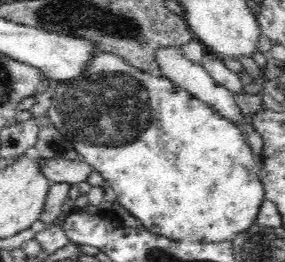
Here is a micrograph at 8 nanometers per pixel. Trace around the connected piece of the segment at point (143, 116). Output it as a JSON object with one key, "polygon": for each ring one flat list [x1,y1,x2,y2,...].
{"polygon":[[101,53,89,65,83,77,75,81,65,81,53,84,52,103,48,109,49,121,57,124,57,128,69,138,69,141,80,153,81,158,93,166,102,175,104,185,115,192,116,200,139,221,140,225,169,241,176,243,198,243,199,245,221,245,233,242,241,233,247,233,257,221,261,205,265,201,265,186,259,178,260,168,248,143,245,143,242,133,227,121,219,119,201,102,191,97,186,91,179,89,164,77,155,73,149,74,129,65,123,58,111,53]]}

